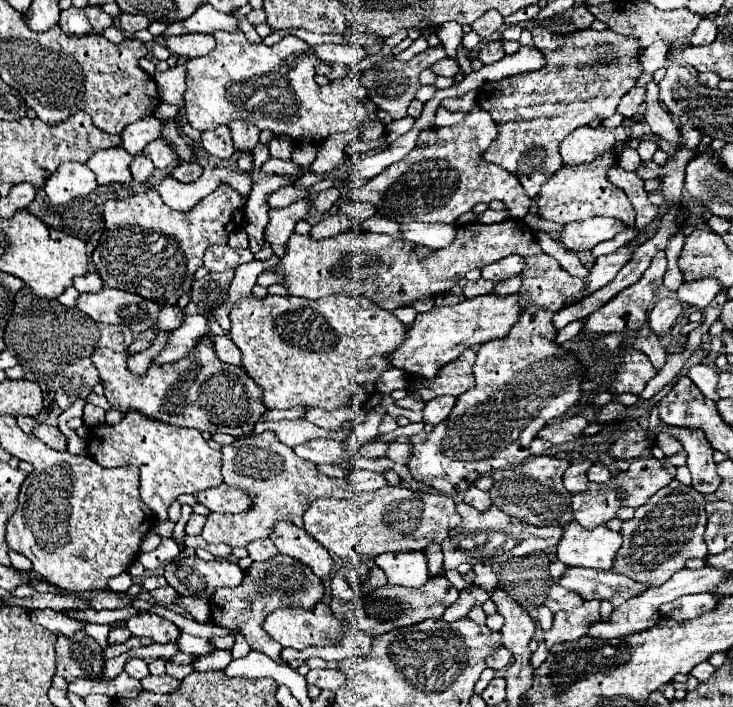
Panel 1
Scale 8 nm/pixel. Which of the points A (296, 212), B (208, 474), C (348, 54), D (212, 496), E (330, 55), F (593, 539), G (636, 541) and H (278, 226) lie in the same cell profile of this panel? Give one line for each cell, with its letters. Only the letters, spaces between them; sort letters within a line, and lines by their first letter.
A H
B
C E
D
F
G

